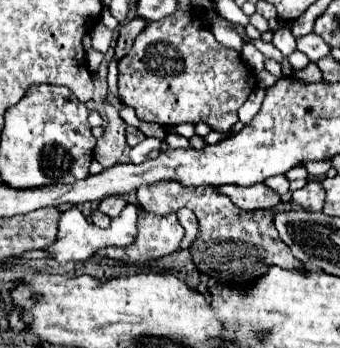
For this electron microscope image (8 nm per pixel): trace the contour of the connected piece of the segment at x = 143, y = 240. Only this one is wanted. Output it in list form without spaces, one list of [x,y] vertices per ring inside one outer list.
[[[139,207],[137,219],[137,237],[133,243],[125,247],[105,247],[95,255],[123,261],[127,265],[143,265],[145,261],[161,259],[179,251],[179,243],[185,235],[183,227],[177,221],[175,213],[169,215],[153,215]]]

